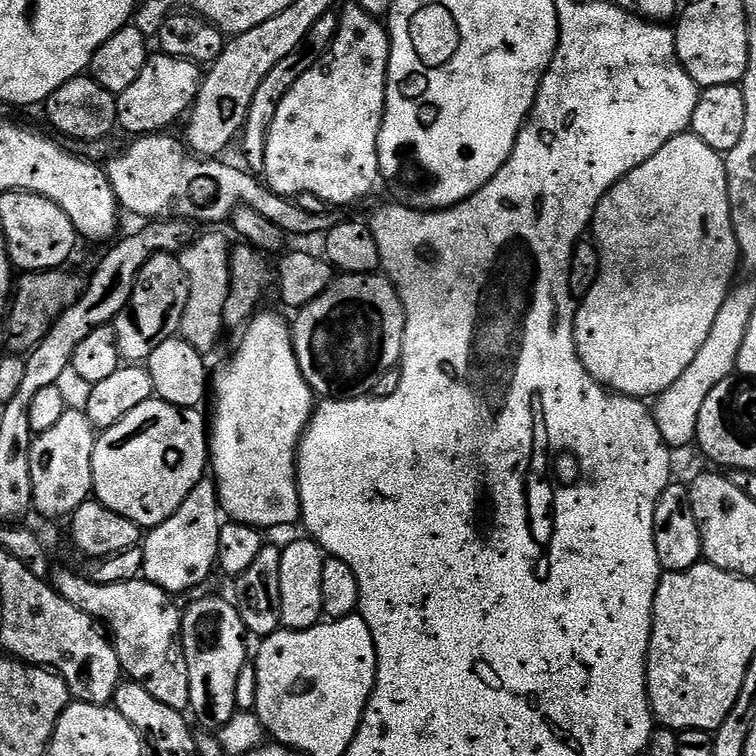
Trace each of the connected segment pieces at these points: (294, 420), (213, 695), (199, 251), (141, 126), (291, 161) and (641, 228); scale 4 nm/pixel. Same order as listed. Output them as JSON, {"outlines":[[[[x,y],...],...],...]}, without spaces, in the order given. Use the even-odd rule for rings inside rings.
{"outlines":[[[[260,310],[248,321],[242,335],[244,337],[241,338],[240,345],[237,346],[236,353],[232,356],[232,361],[217,376],[216,373],[214,376],[214,388],[216,384],[216,409],[212,412],[212,420],[210,416],[210,472],[214,477],[216,492],[220,496],[220,506],[223,515],[229,521],[237,524],[249,524],[251,528],[259,528],[261,530],[284,528],[287,524],[297,523],[300,520],[300,491],[296,485],[296,450],[300,447],[300,437],[304,435],[308,421],[312,419],[314,393],[298,366],[298,358],[292,345],[292,330],[289,321],[284,321],[282,317],[275,316],[272,312]]],[[[204,596],[196,600],[187,609],[183,609],[180,617],[180,645],[184,651],[184,661],[190,674],[190,702],[188,707],[191,715],[196,715],[196,720],[204,728],[218,730],[230,722],[238,711],[234,698],[237,689],[238,674],[246,667],[250,660],[248,644],[244,641],[246,629],[242,618],[238,614],[235,603],[231,599],[223,600],[220,596]]],[[[208,230],[205,236],[197,235],[192,243],[179,253],[178,259],[184,279],[188,286],[188,301],[186,310],[182,314],[182,322],[178,333],[179,339],[188,340],[191,344],[201,350],[211,340],[220,336],[220,331],[225,331],[224,322],[224,298],[225,293],[216,285],[216,275],[223,273],[226,268],[226,261],[230,255],[230,243],[220,230]]],[[[163,54],[149,55],[146,66],[142,66],[142,74],[138,74],[138,79],[116,96],[117,125],[132,132],[133,137],[160,134],[171,129],[168,127],[191,109],[196,95],[200,92],[201,79],[201,65]]],[[[355,2],[343,5],[331,46],[302,78],[298,78],[298,82],[294,82],[272,120],[262,173],[271,191],[289,198],[314,194],[314,198],[322,198],[328,206],[356,204],[363,196],[371,194],[376,180],[381,179],[380,155],[376,147],[384,121],[391,45],[387,27],[377,17],[359,8]]],[[[691,134],[675,136],[670,138],[670,142],[666,142],[666,146],[662,146],[662,150],[658,150],[658,154],[654,154],[654,158],[646,158],[642,166],[630,170],[630,174],[621,178],[600,199],[600,205],[596,207],[590,225],[590,236],[593,236],[591,239],[598,253],[598,271],[596,281],[579,301],[576,309],[574,342],[582,366],[586,366],[590,375],[605,388],[618,392],[622,396],[655,398],[668,386],[678,382],[682,372],[690,366],[690,362],[694,361],[694,356],[698,350],[702,350],[703,342],[709,337],[710,328],[714,325],[714,320],[718,318],[718,310],[726,302],[728,294],[734,287],[732,275],[736,272],[736,264],[738,265],[736,235],[732,229],[732,215],[728,201],[728,171],[724,169],[724,162],[725,157],[710,146],[706,146],[702,138]]]]}

